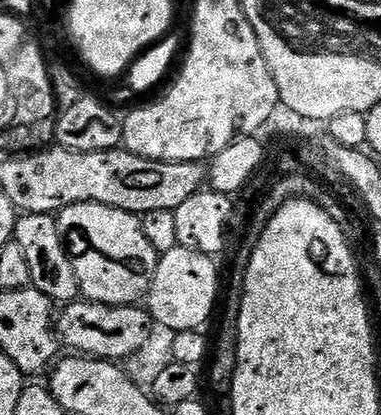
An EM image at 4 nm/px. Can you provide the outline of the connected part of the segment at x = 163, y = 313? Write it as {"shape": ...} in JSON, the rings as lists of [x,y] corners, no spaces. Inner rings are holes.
{"shape":[[[178,247],[160,255],[151,289],[145,297],[146,311],[158,327],[160,324],[163,328],[171,328],[172,333],[204,327],[219,296],[219,272],[215,263],[212,257],[188,248]]]}

